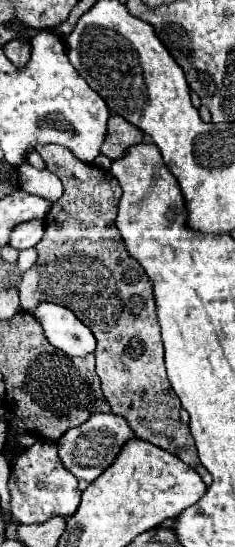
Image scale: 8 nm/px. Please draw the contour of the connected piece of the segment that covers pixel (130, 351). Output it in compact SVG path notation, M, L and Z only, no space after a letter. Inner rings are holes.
M51 143L35 147L35 151L43 157L47 169L61 179L65 191L43 219L45 235L35 247L39 253L37 263L23 273L19 285L23 311L31 313L45 301L71 309L97 339L97 375L111 411L125 417L135 435L181 457L211 485L211 475L197 457L191 431L179 421L181 401L165 373L151 281L125 251L115 227L121 185L111 173L79 161L67 147Z

